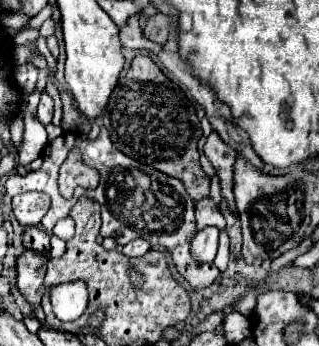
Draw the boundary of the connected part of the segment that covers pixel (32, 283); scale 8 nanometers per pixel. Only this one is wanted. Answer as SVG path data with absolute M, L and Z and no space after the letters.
M23 251L17 259L17 289L31 307L41 307L41 297L45 293L45 265L47 257L35 251Z

